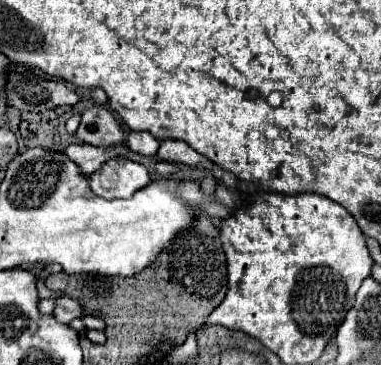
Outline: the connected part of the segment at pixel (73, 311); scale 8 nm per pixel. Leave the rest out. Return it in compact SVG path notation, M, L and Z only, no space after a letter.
M61 294L59 298L55 298L55 310L53 310L53 316L55 316L59 322L67 324L67 322L71 322L73 318L81 318L83 312L81 312L79 304L77 304L73 298Z

